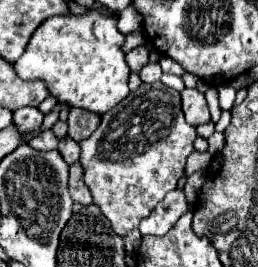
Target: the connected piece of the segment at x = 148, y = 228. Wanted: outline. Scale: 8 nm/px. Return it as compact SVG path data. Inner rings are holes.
M172 190L154 210L148 218L140 222L140 234L142 236L164 236L176 220L188 210L186 198L182 190Z

